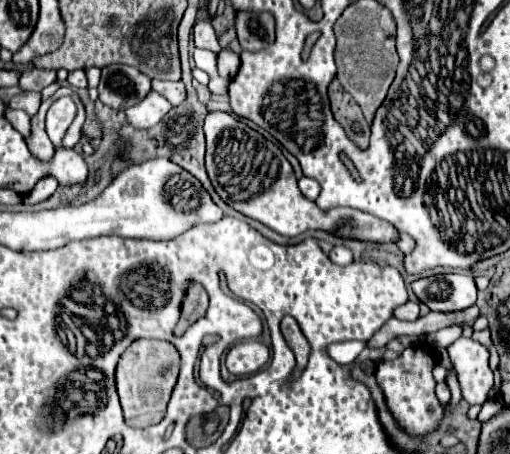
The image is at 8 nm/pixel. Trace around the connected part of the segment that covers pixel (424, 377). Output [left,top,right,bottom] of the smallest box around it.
[376,343,444,437]

